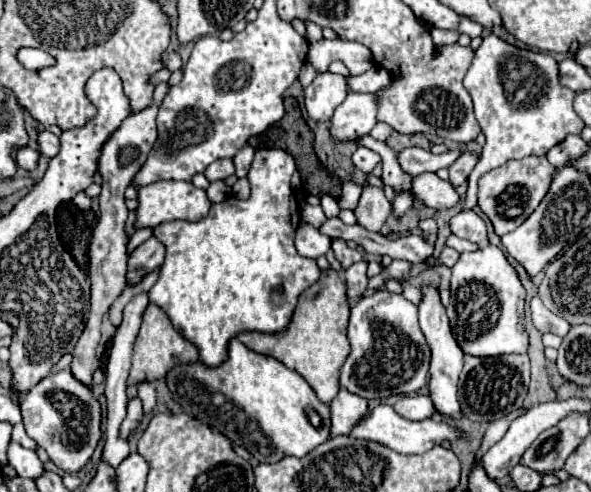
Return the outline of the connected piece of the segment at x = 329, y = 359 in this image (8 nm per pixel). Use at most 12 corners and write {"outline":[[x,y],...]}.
{"outline":[[346,285],[302,291],[284,331],[238,335],[300,373],[322,403],[350,353]]}

